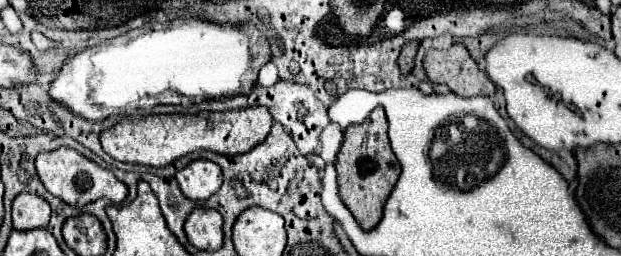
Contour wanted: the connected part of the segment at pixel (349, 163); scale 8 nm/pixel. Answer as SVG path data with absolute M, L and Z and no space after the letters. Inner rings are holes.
M375 108L367 118L365 122L361 124L355 124L355 126L349 126L345 130L345 138L343 138L343 146L337 154L337 160L335 160L335 168L337 168L337 176L339 176L339 196L341 200L349 206L349 210L353 212L353 216L357 218L357 222L361 224L363 230L371 230L377 226L377 222L381 220L383 216L383 206L399 178L399 162L397 162L397 156L393 156L393 150L391 150L391 158L389 158L389 138L387 138L387 118L385 118L385 112L383 108ZM385 160L387 160L387 194L385 194Z

